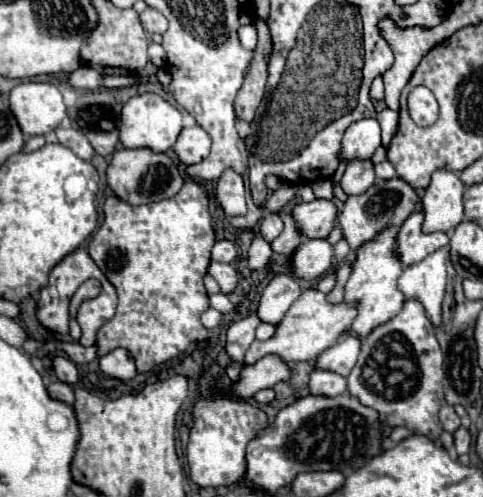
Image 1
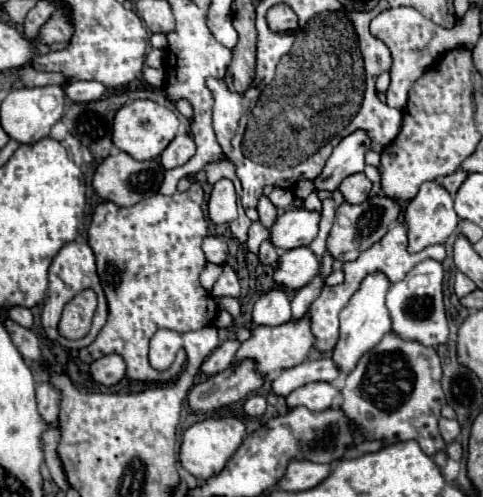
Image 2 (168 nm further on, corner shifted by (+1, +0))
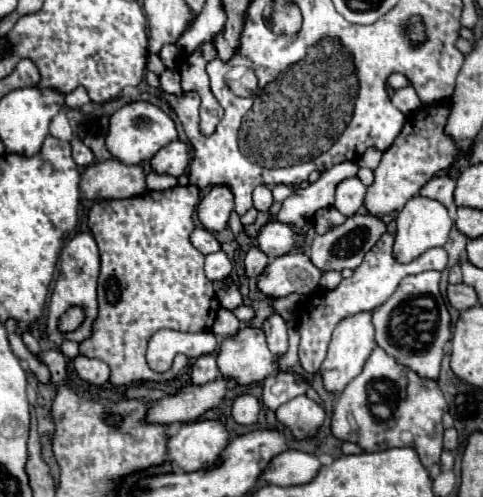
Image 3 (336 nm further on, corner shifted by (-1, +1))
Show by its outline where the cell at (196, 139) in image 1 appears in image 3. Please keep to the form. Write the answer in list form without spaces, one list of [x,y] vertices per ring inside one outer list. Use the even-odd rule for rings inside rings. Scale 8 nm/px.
[[[172,140],[152,158],[152,168],[158,174],[170,174],[178,178],[188,170],[188,166],[190,166],[190,150],[180,140]]]

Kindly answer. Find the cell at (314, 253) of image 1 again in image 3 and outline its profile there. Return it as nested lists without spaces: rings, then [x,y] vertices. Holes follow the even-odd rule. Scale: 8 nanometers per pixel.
[[[290,252],[270,260],[258,278],[258,288],[272,298],[288,296],[292,292],[310,294],[320,278],[322,272],[304,252]]]

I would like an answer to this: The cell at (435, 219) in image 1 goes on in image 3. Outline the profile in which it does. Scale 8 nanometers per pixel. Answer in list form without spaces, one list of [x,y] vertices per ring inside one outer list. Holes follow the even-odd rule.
[[[420,194],[406,202],[406,206],[400,210],[396,218],[396,224],[398,224],[398,230],[396,230],[396,242],[394,242],[394,258],[398,262],[410,262],[418,258],[420,254],[424,254],[428,248],[444,246],[454,226],[452,218],[448,216],[446,206],[442,206],[438,200],[422,198]]]

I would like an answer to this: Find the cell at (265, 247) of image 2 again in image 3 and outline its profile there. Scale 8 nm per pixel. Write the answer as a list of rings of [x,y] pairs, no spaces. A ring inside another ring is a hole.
[[[252,246],[246,254],[246,274],[260,276],[266,266],[268,266],[268,256],[262,254],[262,250],[258,250],[258,246]]]

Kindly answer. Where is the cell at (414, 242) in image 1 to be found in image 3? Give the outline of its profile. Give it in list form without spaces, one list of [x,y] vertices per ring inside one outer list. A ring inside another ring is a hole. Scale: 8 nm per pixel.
[[[386,232],[374,244],[374,248],[364,256],[362,264],[354,270],[352,278],[342,280],[334,290],[308,296],[306,302],[300,306],[300,310],[298,310],[300,336],[302,336],[300,338],[300,364],[308,374],[316,374],[320,370],[320,366],[326,358],[330,334],[342,318],[352,316],[352,314],[362,312],[362,310],[378,308],[380,304],[384,304],[392,296],[392,292],[396,290],[396,286],[400,284],[402,278],[406,278],[410,274],[426,272],[426,270],[444,270],[448,264],[448,254],[444,248],[430,248],[422,256],[418,256],[416,260],[412,260],[408,264],[400,264],[400,262],[396,262],[396,258],[392,254],[392,246],[394,246],[394,236]]]

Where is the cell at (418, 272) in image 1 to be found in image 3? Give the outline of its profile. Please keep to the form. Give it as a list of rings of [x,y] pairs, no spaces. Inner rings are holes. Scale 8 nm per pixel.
[[[428,270],[420,274],[406,276],[396,292],[374,310],[376,342],[388,354],[392,354],[400,364],[418,372],[424,378],[438,378],[440,360],[448,350],[452,338],[450,314],[440,294],[440,272]]]

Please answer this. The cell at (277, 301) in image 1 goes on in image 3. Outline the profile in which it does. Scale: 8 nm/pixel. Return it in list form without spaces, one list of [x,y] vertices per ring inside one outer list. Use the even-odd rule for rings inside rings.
[[[270,314],[266,320],[264,320],[264,326],[262,330],[266,332],[266,338],[268,338],[268,346],[274,354],[284,354],[288,350],[288,336],[286,336],[286,322],[280,314]]]

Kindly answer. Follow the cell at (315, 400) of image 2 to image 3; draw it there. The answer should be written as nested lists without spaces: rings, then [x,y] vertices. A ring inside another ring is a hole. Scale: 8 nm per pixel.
[[[302,394],[282,404],[276,410],[276,418],[294,434],[294,438],[306,438],[318,432],[318,428],[326,418],[326,412],[318,402]]]

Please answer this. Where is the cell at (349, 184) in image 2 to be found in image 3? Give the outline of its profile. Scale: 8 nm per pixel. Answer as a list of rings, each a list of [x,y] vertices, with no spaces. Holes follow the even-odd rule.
[[[358,176],[346,178],[338,184],[336,188],[336,202],[334,208],[338,208],[344,216],[356,214],[364,206],[364,196],[366,196],[366,186],[360,182]]]

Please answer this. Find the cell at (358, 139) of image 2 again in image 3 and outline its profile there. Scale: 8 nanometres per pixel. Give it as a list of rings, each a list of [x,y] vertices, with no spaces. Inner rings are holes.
[[[356,160],[340,162],[340,164],[324,170],[316,182],[308,184],[306,188],[294,190],[294,194],[284,200],[280,212],[276,214],[276,220],[286,222],[286,224],[294,226],[296,230],[308,232],[308,228],[312,226],[312,218],[314,218],[316,210],[332,206],[336,186],[342,180],[356,176],[356,172],[358,172]]]

